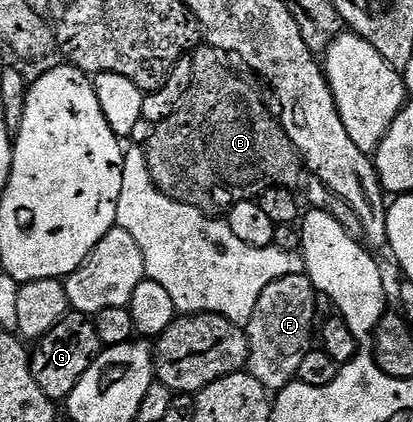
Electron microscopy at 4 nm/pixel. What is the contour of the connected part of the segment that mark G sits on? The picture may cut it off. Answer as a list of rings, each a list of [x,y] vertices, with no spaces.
[[[68,313],[45,337],[33,344],[30,357],[32,377],[36,377],[36,385],[44,389],[48,398],[64,401],[72,393],[72,389],[76,389],[79,377],[93,365],[99,350],[94,319],[89,315]]]

